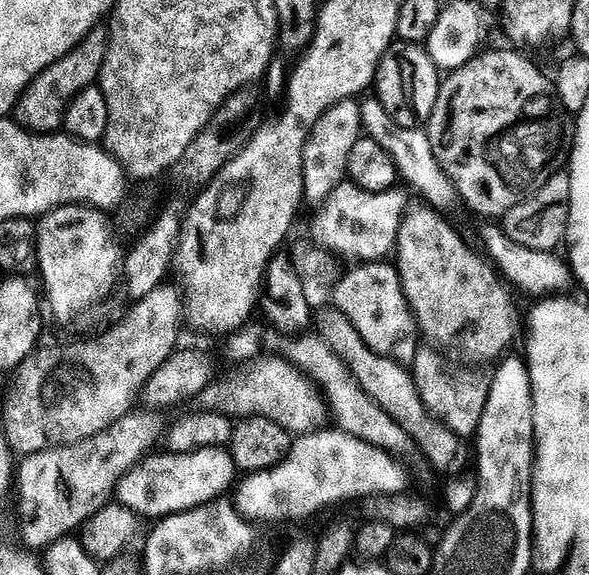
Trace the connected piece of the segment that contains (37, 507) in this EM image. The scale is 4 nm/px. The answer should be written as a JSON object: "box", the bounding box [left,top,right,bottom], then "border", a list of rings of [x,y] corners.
{"box":[17,411,165,551],"border":[[[132,411],[126,417],[110,425],[95,437],[84,441],[76,441],[74,445],[63,445],[47,449],[43,453],[35,453],[31,457],[23,457],[17,469],[17,493],[19,489],[19,505],[23,508],[23,537],[28,546],[35,551],[46,550],[52,542],[74,534],[99,509],[112,500],[119,488],[119,481],[124,475],[138,465],[144,457],[152,452],[155,444],[160,444],[165,433],[165,424],[158,412]]]}

